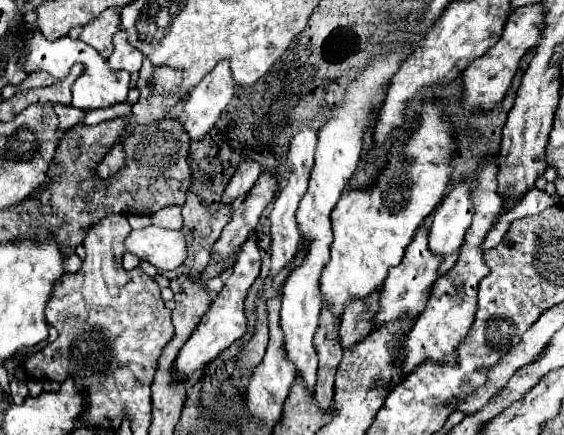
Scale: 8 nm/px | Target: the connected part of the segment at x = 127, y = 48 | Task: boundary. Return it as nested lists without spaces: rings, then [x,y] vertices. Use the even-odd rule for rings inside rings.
[[[120,28],[118,34],[114,34],[114,52],[112,56],[108,58],[110,62],[110,68],[112,70],[126,70],[126,72],[138,72],[140,66],[142,66],[142,52],[136,50],[128,38],[126,38],[126,32]]]

